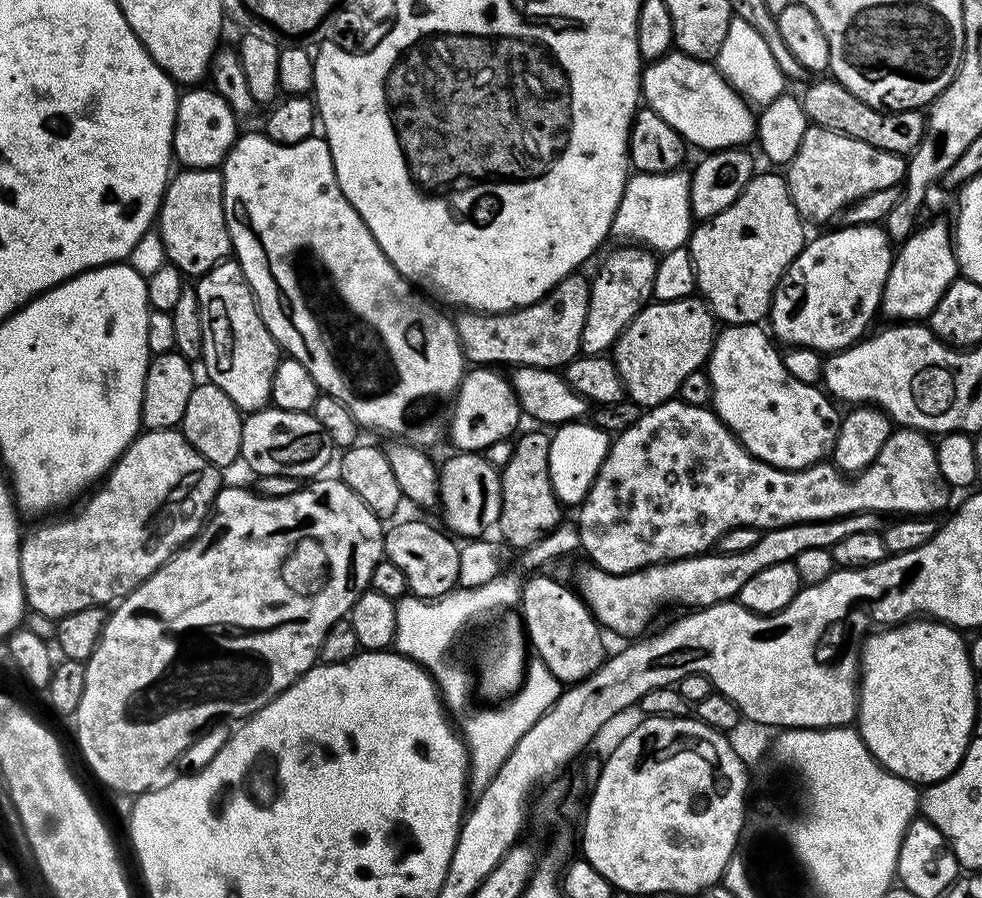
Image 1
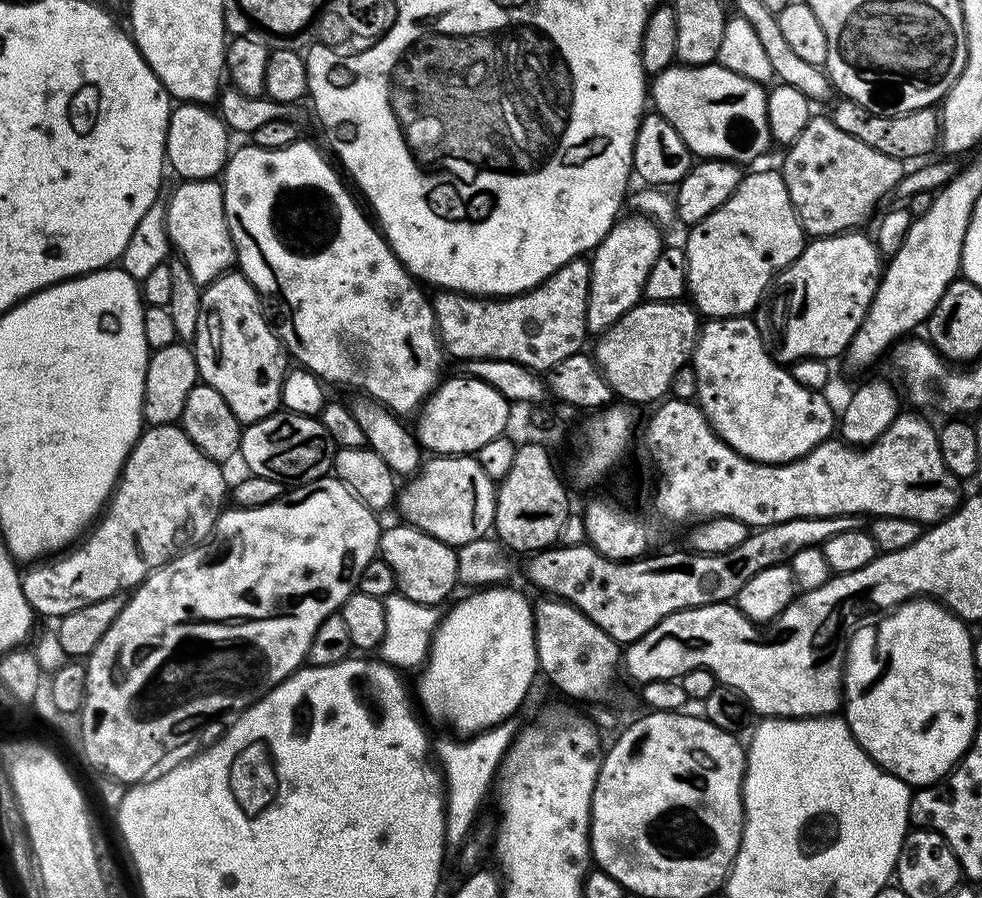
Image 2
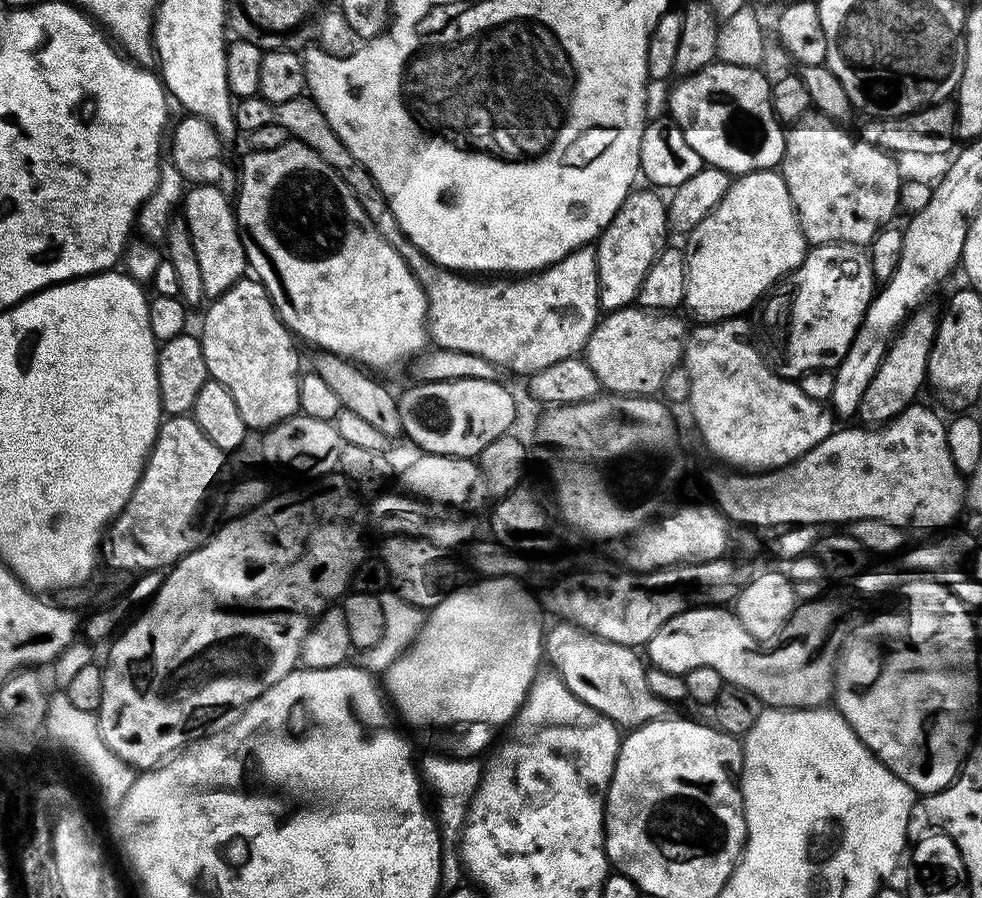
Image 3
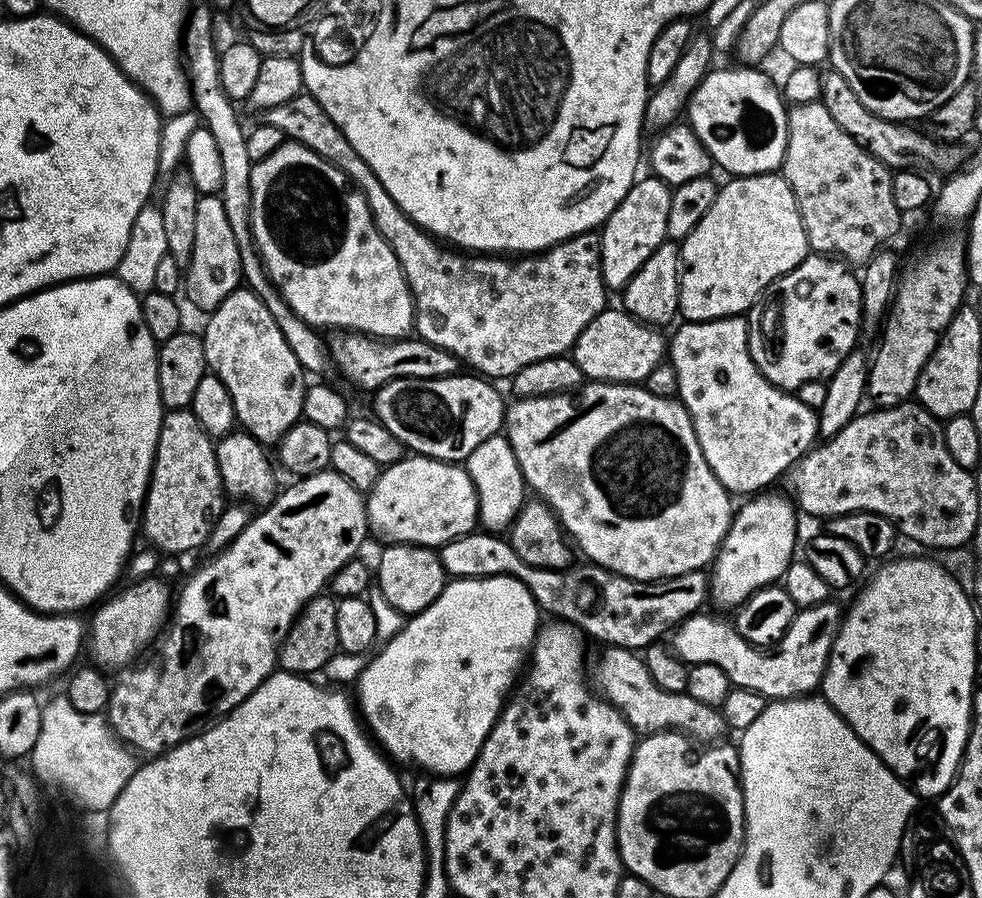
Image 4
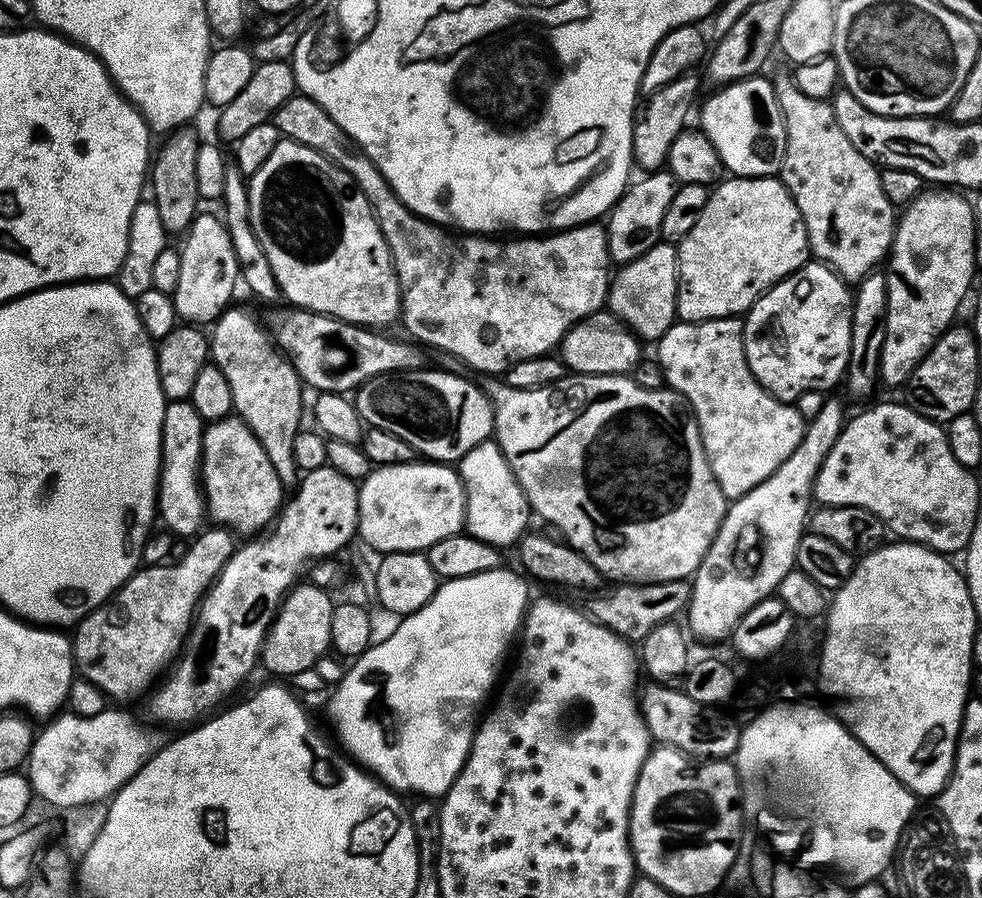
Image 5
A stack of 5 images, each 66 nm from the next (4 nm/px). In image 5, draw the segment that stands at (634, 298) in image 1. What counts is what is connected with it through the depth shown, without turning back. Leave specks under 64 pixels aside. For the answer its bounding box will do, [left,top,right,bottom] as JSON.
[606,170,678,265]

